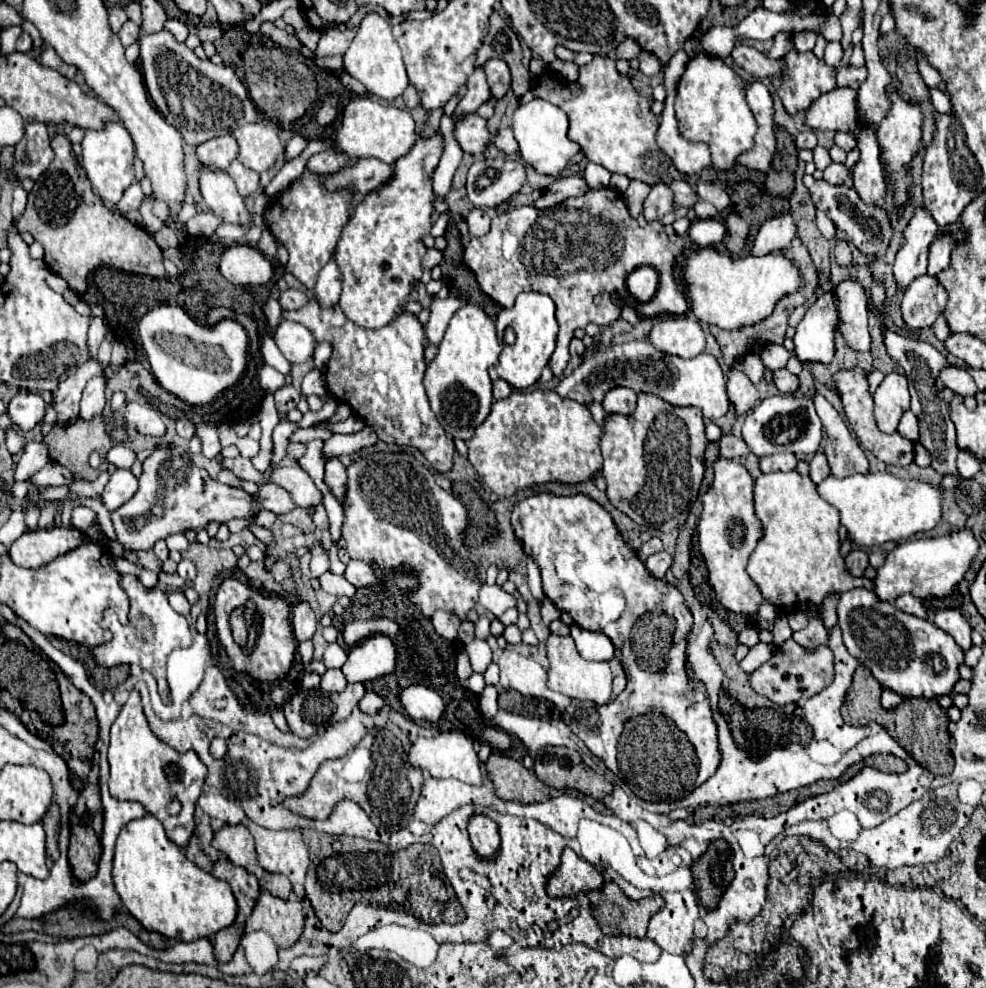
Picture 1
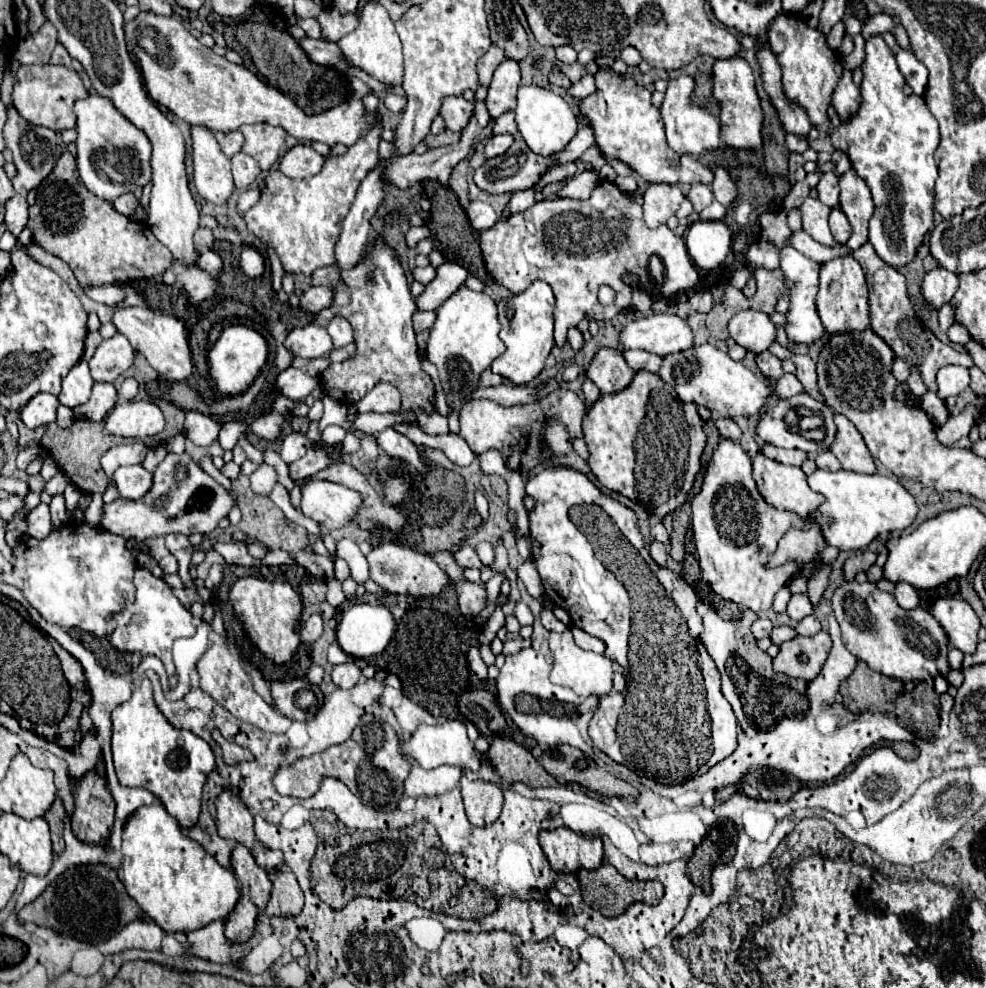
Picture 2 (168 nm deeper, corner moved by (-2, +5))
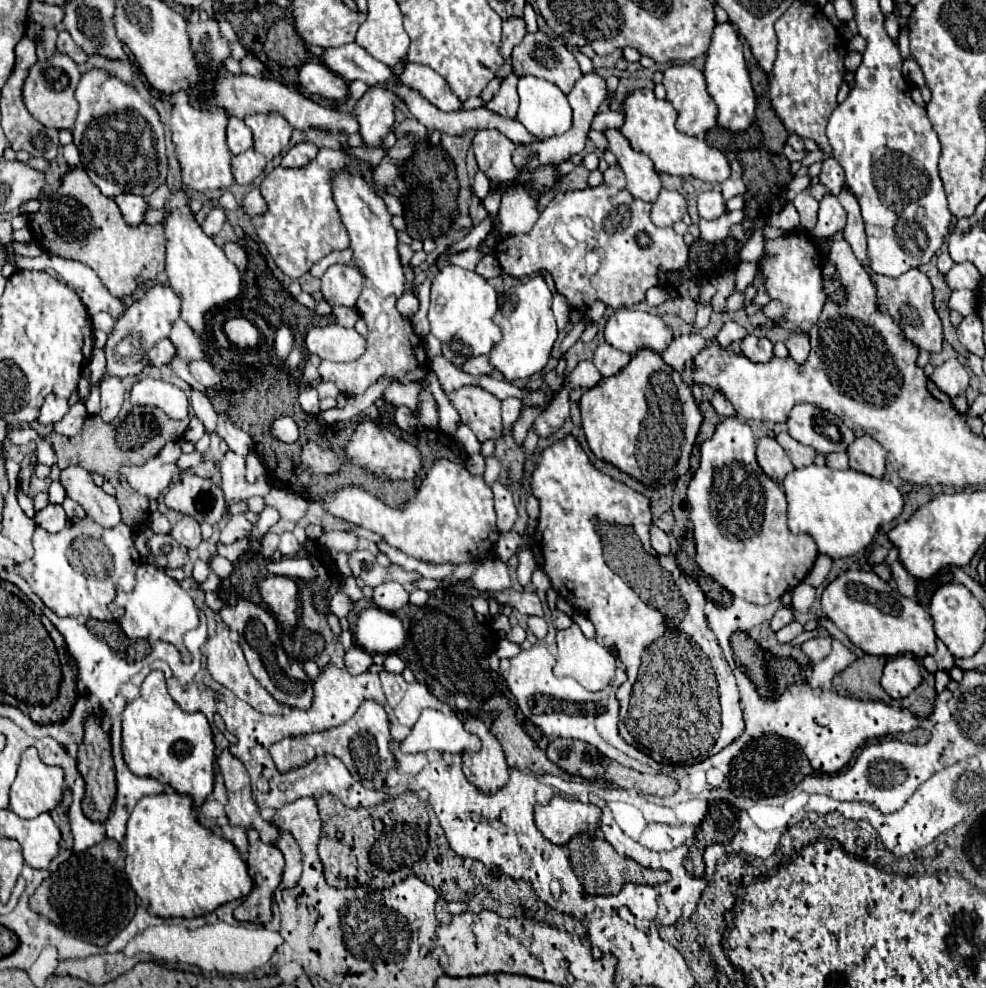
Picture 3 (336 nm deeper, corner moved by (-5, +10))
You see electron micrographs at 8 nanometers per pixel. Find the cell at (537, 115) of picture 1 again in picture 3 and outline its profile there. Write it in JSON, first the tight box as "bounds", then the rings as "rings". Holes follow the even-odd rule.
{"bounds":[517,75,573,139],"rings":[[[523,75],[519,79],[519,97],[521,97],[521,105],[519,105],[519,111],[517,111],[517,119],[527,127],[527,131],[531,135],[535,135],[537,139],[549,139],[549,137],[555,137],[555,135],[563,135],[565,131],[571,129],[573,125],[573,109],[565,97],[565,93],[545,81],[545,79],[539,79],[539,77],[533,77],[533,75]]]}

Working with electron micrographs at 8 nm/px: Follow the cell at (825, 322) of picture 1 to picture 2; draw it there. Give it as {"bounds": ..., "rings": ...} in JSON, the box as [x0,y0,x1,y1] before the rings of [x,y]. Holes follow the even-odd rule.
{"bounds":[780,246,824,344],"rings":[[[786,246],[780,252],[780,268],[784,272],[784,278],[790,280],[790,284],[792,284],[790,290],[788,290],[790,308],[786,312],[786,324],[784,324],[786,336],[788,336],[790,342],[796,342],[796,344],[812,344],[814,340],[818,340],[818,338],[824,336],[824,326],[820,322],[820,316],[816,312],[816,302],[814,302],[820,264],[814,262],[814,260],[810,260],[808,256],[800,254],[792,246]]]}

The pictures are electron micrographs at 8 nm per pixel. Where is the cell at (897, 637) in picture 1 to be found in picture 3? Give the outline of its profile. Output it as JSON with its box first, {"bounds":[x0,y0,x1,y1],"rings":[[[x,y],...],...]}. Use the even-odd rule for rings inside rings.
{"bounds":[821,571,935,659],"rings":[[[845,571],[829,583],[821,595],[825,615],[849,637],[849,641],[869,655],[897,657],[911,653],[919,659],[935,653],[935,629],[931,613],[915,599],[899,595],[873,571]]]}

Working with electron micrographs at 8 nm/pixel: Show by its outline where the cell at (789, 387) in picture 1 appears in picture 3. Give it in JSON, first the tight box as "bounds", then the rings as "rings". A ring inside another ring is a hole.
{"bounds":[741,335,773,363],"rings":[[[747,335],[741,343],[741,349],[743,349],[743,355],[755,363],[767,363],[773,359],[773,343],[765,337]]]}

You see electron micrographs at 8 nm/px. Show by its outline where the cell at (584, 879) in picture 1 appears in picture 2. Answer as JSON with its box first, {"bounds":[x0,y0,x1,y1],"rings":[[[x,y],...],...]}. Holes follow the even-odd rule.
{"bounds":[540,826,602,872],"rings":[[[566,826],[554,830],[540,830],[540,846],[548,856],[552,868],[574,872],[576,868],[598,868],[602,864],[600,836],[584,836]]]}

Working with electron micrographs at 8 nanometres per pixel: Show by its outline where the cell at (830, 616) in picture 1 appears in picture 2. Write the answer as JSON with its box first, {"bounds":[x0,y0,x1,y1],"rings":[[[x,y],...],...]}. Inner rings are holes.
{"bounds":[844,550,876,580],"rings":[[[860,550],[856,552],[850,560],[846,560],[844,564],[844,578],[846,580],[852,580],[860,570],[868,570],[872,564],[876,562],[876,554],[870,552],[870,550]]]}

